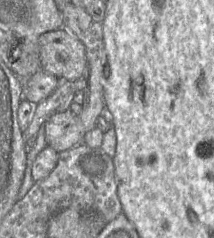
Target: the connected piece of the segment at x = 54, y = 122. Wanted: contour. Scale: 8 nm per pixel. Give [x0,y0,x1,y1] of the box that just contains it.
[44,110,84,153]

